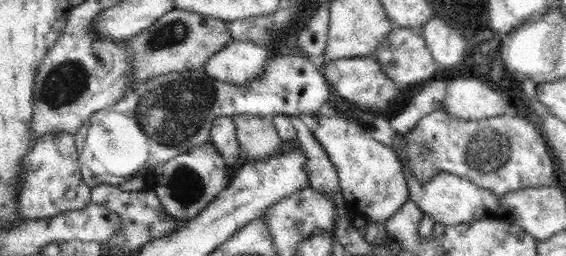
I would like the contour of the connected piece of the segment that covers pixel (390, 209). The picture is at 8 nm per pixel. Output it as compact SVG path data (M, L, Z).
M318 116L315 138L328 151L340 178L343 196L353 216L361 215L372 222L383 224L408 199L406 178L402 164L390 146L378 142L358 122L341 116Z

